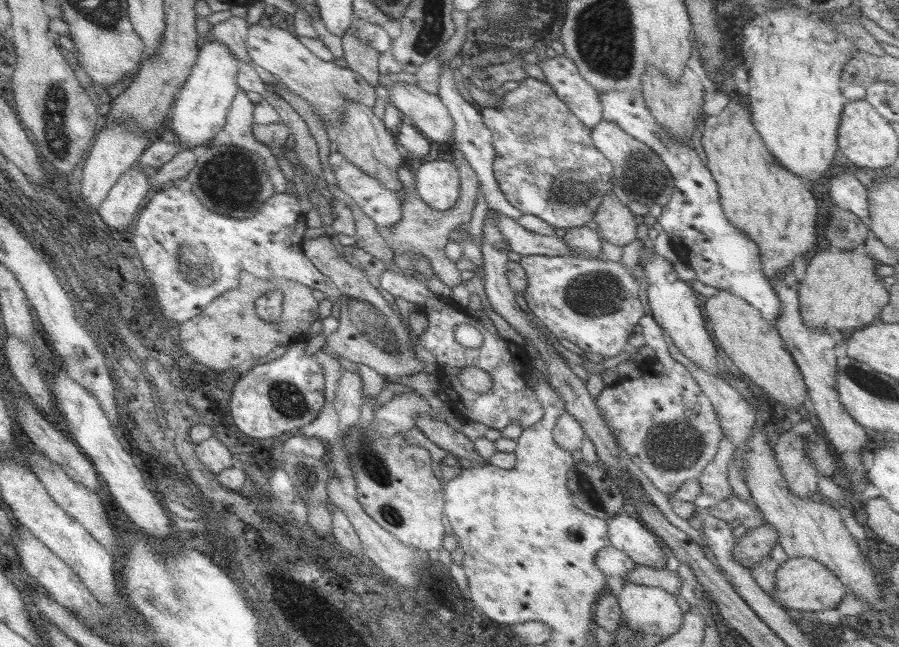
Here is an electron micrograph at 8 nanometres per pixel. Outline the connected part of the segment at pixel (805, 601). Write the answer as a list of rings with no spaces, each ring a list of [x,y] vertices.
[[[791,558],[775,572],[775,600],[792,613],[812,612],[837,608],[847,592],[844,585],[823,564],[812,558]]]

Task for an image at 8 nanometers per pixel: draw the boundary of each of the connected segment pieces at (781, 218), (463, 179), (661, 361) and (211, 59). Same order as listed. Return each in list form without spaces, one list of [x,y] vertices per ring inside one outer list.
[[[730,97],[730,102],[717,116],[706,116],[702,132],[702,146],[706,153],[706,166],[716,182],[720,196],[720,205],[728,222],[741,230],[759,248],[762,273],[768,281],[774,281],[782,271],[796,262],[800,256],[808,257],[815,251],[816,214],[818,204],[812,192],[800,177],[786,171],[776,158],[768,152],[762,137],[756,131],[748,104],[740,103]]]
[[[455,148],[452,158],[449,159],[452,160],[460,174],[460,198],[458,198],[456,205],[452,206],[452,209],[446,211],[430,209],[418,197],[417,192],[403,186],[404,202],[402,202],[402,216],[399,224],[390,228],[377,228],[377,230],[394,254],[414,252],[424,255],[430,261],[436,280],[440,280],[440,284],[453,287],[462,283],[461,271],[458,270],[457,264],[454,261],[448,259],[444,247],[448,244],[449,234],[457,226],[465,223],[468,224],[472,218],[476,197],[478,196],[478,191],[480,191],[480,181],[472,171],[472,168],[468,166],[468,162],[464,160],[464,156],[460,154],[460,150]]]
[[[650,315],[639,320],[644,336],[644,344],[654,349],[654,364],[650,368],[641,368],[641,375],[632,379],[620,379],[614,385],[606,385],[598,397],[597,407],[608,424],[614,429],[614,437],[618,446],[622,446],[630,456],[630,460],[644,472],[653,485],[664,494],[673,493],[683,482],[698,480],[702,472],[718,452],[718,443],[723,438],[719,420],[700,385],[691,372],[670,356],[668,344],[664,341],[662,327]]]
[[[214,41],[201,43],[191,73],[181,85],[173,101],[174,108],[169,112],[172,115],[169,128],[180,138],[179,142],[175,142],[179,144],[178,152],[194,149],[204,143],[210,144],[223,129],[226,115],[240,89],[237,85],[238,71],[239,60],[226,45]]]

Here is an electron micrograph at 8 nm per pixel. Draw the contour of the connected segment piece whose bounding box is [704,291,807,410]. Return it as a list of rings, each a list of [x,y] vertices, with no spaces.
[[[720,291],[714,297],[707,298],[704,314],[710,322],[715,344],[724,350],[750,384],[760,386],[762,392],[768,394],[764,398],[772,404],[778,402],[788,410],[797,410],[804,406],[807,390],[802,375],[777,328],[768,324],[759,310],[731,292]]]

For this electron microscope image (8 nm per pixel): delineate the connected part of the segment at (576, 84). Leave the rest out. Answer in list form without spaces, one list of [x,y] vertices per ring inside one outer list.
[[[565,54],[546,57],[539,63],[546,82],[584,126],[592,129],[602,121],[602,101]]]

